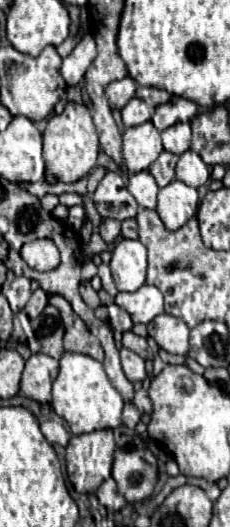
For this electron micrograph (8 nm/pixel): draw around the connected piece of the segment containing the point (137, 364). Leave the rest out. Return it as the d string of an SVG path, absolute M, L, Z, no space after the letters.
M121 348L121 366L131 382L143 382L147 378L145 360L127 348Z

